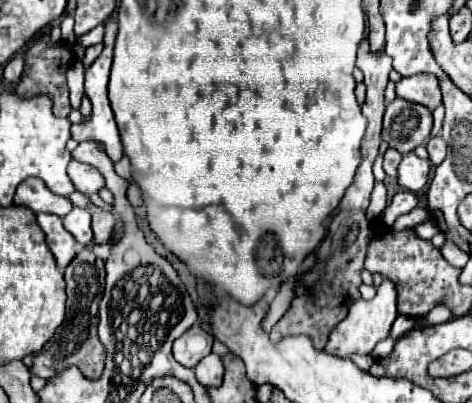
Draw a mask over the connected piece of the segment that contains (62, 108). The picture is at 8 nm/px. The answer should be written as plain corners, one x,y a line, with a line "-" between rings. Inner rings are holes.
42,35
40,39
36,39
32,43
32,47
26,49
24,53
26,57
26,67
22,73
22,79
16,85
18,95
26,95
26,97
34,97
40,93
46,93
52,97
54,101
54,115
58,117
68,117
70,113
70,101
68,101
68,83
66,83
66,71
76,63
76,53
72,49
72,45
68,45
66,41
54,43
50,39
50,35
-
30,51
30,53
28,53
-
30,57
30,61
28,61

